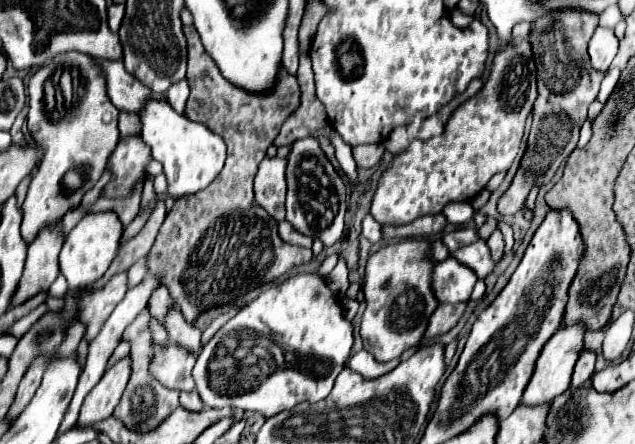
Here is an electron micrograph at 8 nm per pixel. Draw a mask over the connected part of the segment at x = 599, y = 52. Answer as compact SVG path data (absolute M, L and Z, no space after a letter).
M597 28L593 38L589 40L591 66L597 72L605 72L617 54L617 46L619 46L619 40L615 38L611 28Z

